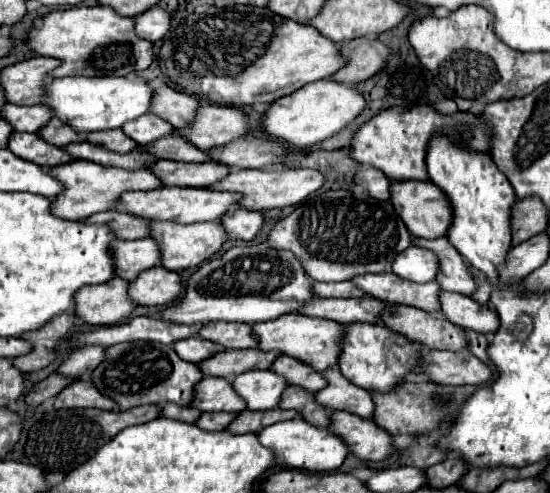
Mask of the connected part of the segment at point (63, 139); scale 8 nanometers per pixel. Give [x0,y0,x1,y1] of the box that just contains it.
[38,118,86,146]

